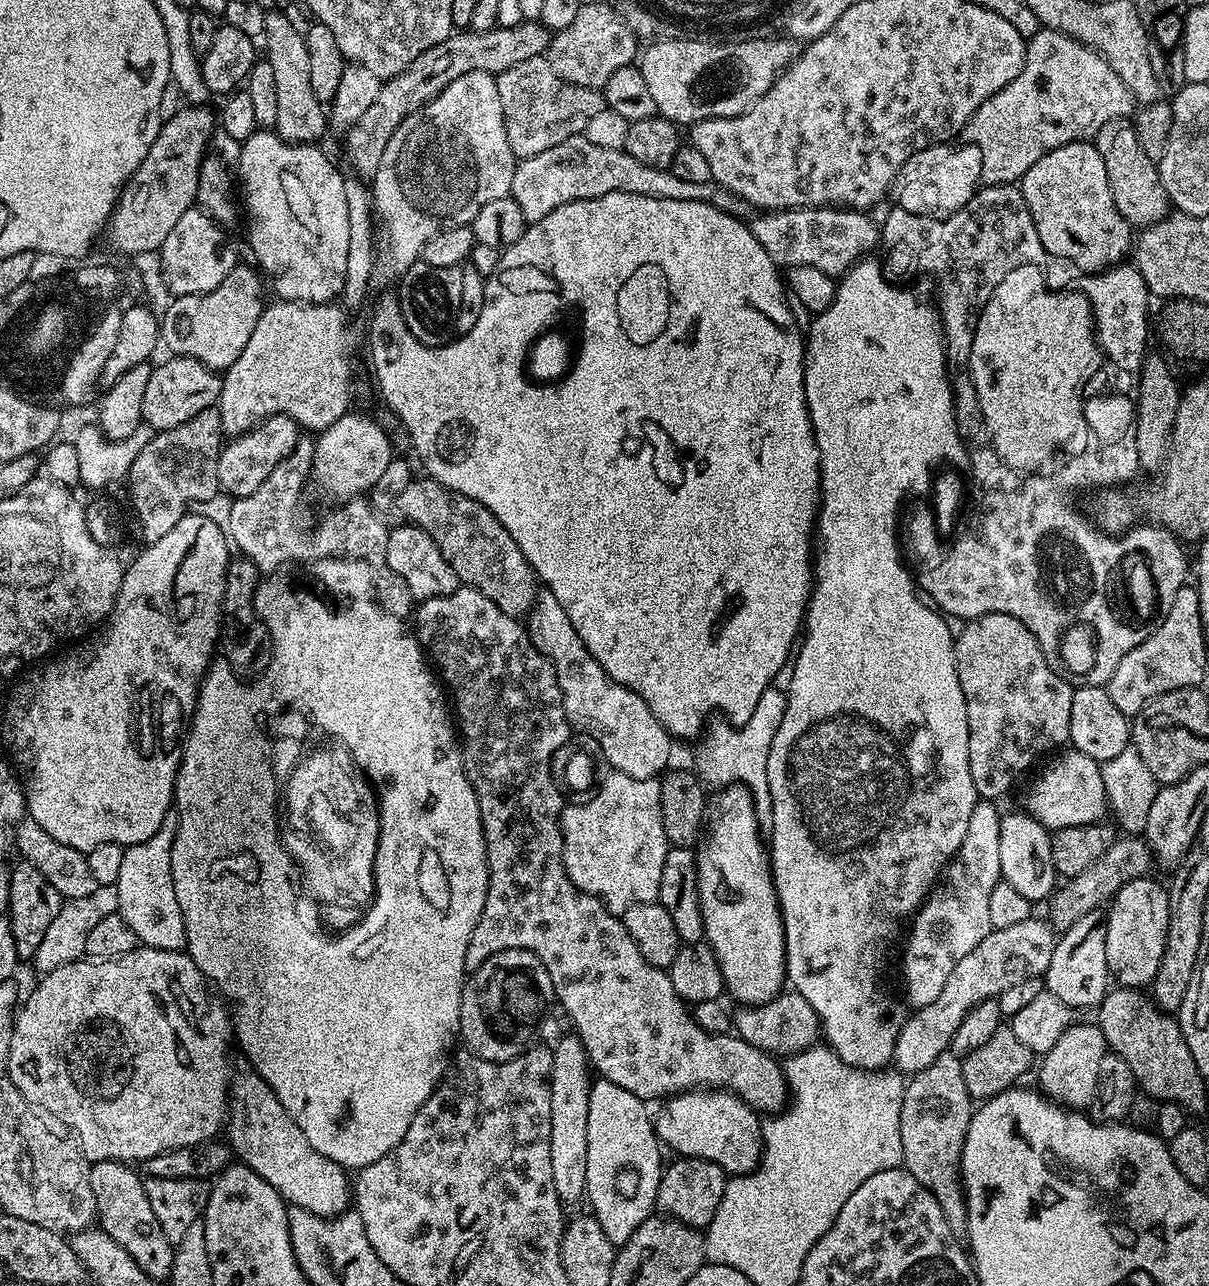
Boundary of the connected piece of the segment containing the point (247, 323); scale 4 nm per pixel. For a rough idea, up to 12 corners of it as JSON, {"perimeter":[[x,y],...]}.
{"perimeter":[[237,263],[216,290],[162,312],[169,353],[227,370],[266,307]]}

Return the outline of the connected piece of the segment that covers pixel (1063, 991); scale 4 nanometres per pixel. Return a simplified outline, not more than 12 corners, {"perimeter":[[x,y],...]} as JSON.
{"perimeter":[[1103,931],[1057,939],[1042,979],[1068,1008],[1095,1009],[1108,975]]}

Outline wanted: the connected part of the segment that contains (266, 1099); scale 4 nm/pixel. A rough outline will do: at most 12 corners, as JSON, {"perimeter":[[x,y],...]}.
{"perimeter":[[262,1076],[230,1092],[230,1148],[289,1205],[331,1218],[350,1176]]}

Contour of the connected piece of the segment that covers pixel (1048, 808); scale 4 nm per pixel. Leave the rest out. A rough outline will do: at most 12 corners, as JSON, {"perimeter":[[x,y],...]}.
{"perimeter":[[1056,754],[1028,788],[1049,830],[1093,823],[1098,762]]}

